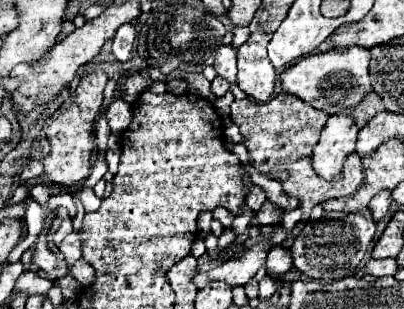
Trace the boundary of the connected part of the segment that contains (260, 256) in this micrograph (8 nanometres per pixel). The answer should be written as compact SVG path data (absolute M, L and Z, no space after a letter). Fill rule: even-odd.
M278 217L274 223L272 223L272 233L264 233L262 235L262 241L256 243L252 249L244 251L242 257L238 259L228 259L224 265L216 267L214 271L210 271L208 275L197 274L194 276L192 282L198 289L204 288L211 281L224 281L226 285L230 287L236 287L236 285L246 285L256 273L260 267L264 267L266 263L266 257L268 257L268 251L276 245L280 245L282 241L286 239L286 229L282 227L282 217Z

